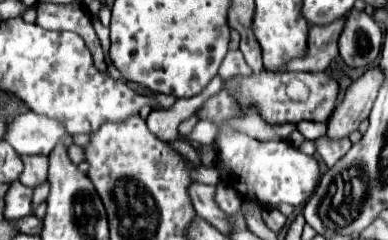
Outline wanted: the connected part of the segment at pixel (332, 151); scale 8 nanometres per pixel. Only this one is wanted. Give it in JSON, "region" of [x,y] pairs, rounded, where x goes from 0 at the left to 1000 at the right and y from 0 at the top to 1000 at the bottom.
{"region":[[[838,567],[817,583],[817,633],[827,642],[832,675],[843,683],[843,700],[853,700],[863,675],[874,675],[905,617],[905,583],[884,575],[879,592],[848,592]]]}

